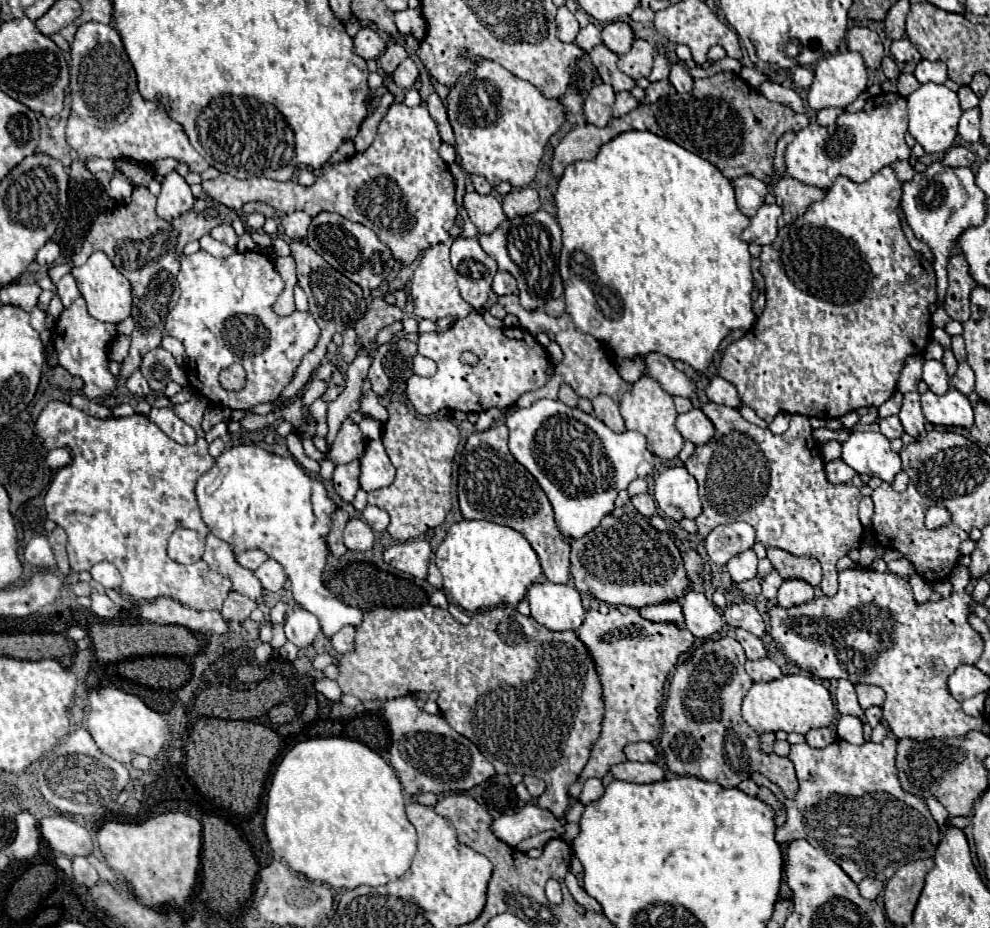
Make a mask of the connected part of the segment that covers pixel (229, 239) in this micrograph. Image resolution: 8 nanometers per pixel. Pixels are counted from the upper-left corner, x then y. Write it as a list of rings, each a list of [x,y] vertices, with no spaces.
[[[226,223],[220,225],[220,227],[216,227],[216,229],[212,229],[212,231],[210,231],[210,237],[216,239],[216,241],[226,243],[226,245],[230,245],[230,247],[236,247],[236,243],[238,243],[238,235],[234,233],[232,225],[226,225]]]

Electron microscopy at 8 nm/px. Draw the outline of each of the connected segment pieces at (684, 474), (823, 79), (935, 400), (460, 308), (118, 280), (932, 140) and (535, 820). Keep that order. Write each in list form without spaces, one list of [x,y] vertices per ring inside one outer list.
[[[682,465],[668,467],[656,477],[654,499],[674,521],[680,521],[682,517],[696,519],[700,515],[698,483]]]
[[[846,51],[840,55],[832,55],[832,57],[822,59],[816,65],[814,83],[808,91],[808,105],[816,111],[820,111],[824,107],[846,109],[862,91],[866,91],[866,87],[868,87],[868,73],[866,73],[866,65],[864,65],[860,53]]]
[[[956,389],[946,395],[934,395],[926,391],[922,395],[922,413],[928,423],[944,427],[966,427],[974,425],[974,411],[968,397]]]
[[[440,243],[434,245],[432,249],[428,249],[422,259],[420,265],[416,267],[412,281],[410,281],[410,295],[412,295],[412,303],[414,303],[414,315],[420,319],[442,319],[442,317],[452,317],[454,321],[464,319],[466,315],[470,315],[474,311],[474,307],[470,303],[466,303],[460,297],[460,291],[456,287],[456,277],[452,273],[452,265],[450,265],[450,253],[448,253],[448,245]]]
[[[96,251],[88,257],[88,261],[82,267],[72,267],[72,275],[76,277],[78,289],[82,297],[88,303],[88,313],[96,317],[98,321],[110,321],[120,323],[130,315],[132,309],[132,287],[130,281],[114,267],[114,263],[108,259],[104,251]]]
[[[926,83],[920,85],[920,89],[916,89],[910,97],[906,97],[906,101],[910,119],[908,133],[916,139],[918,145],[922,145],[926,153],[946,153],[958,135],[958,119],[962,115],[958,95],[944,85]]]
[[[526,803],[518,813],[502,815],[492,823],[492,831],[496,833],[496,837],[510,847],[516,847],[516,843],[520,843],[522,839],[546,829],[554,829],[558,835],[562,835],[564,823],[552,811],[542,809],[534,803]]]

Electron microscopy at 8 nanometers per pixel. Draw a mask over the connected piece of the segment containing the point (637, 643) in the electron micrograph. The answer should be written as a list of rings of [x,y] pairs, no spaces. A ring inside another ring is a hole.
[[[612,607],[606,615],[588,609],[584,623],[576,629],[576,635],[580,637],[580,641],[584,641],[584,645],[588,645],[596,661],[600,681],[604,685],[606,713],[602,733],[592,749],[590,761],[582,769],[578,781],[570,785],[570,797],[574,799],[580,795],[586,779],[604,777],[608,775],[612,765],[626,761],[624,747],[628,743],[658,741],[662,727],[660,711],[664,699],[664,683],[668,679],[668,673],[676,667],[680,655],[686,653],[694,643],[694,637],[692,633],[688,633],[688,629],[644,621],[644,617],[640,617],[640,613],[636,613],[636,609],[632,607],[628,607],[626,613],[620,613],[616,607]]]

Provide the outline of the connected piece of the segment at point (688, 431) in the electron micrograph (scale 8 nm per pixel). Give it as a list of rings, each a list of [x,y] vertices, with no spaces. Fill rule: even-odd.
[[[690,409],[688,413],[678,415],[676,429],[686,441],[692,441],[694,445],[704,445],[714,437],[714,425],[700,409]]]

